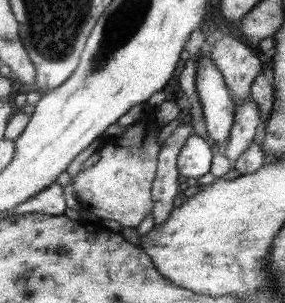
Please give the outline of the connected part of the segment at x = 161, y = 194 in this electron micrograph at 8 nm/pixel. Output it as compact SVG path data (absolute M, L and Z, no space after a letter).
M191 122L190 125L179 125L161 145L157 163L157 176L151 189L154 226L163 224L163 221L174 209L174 200L177 193L181 191L178 184L177 155L180 153L180 148L184 145L184 142L193 133Z

